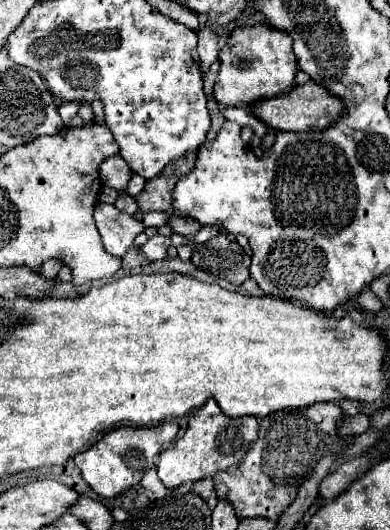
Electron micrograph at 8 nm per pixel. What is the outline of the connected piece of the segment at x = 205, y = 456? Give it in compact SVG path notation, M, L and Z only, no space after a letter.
M208 400L188 420L188 430L182 438L174 440L158 456L158 476L166 488L178 488L184 482L194 482L216 472L228 470L244 460L248 446L258 438L258 420L252 416L228 418L222 414L216 400Z

